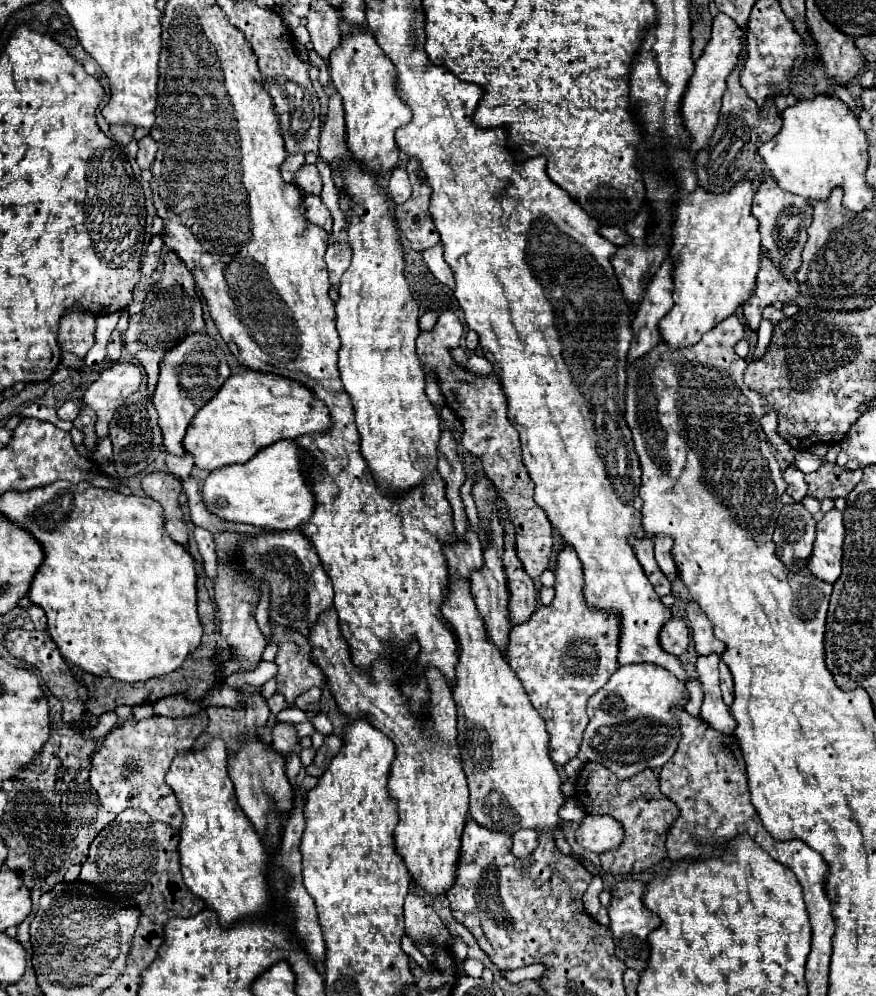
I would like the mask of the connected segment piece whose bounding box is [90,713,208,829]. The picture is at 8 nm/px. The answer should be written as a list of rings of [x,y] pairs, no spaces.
[[[194,713],[180,719],[170,717],[150,717],[142,721],[120,721],[102,741],[102,747],[92,755],[90,761],[90,783],[98,793],[102,807],[110,813],[120,813],[128,807],[146,811],[152,819],[162,821],[178,829],[184,821],[180,801],[166,783],[166,773],[172,759],[178,753],[192,749],[194,739],[206,729],[208,717],[204,713]]]

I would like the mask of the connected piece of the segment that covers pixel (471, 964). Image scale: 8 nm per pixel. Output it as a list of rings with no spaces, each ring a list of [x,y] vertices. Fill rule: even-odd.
[[[466,959],[464,971],[466,971],[466,975],[470,975],[474,979],[480,979],[482,977],[482,971],[484,971],[484,965],[478,959]]]

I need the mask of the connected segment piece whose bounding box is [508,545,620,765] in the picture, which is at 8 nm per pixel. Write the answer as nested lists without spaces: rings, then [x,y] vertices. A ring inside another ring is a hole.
[[[566,545],[558,555],[554,601],[548,607],[536,609],[528,623],[514,625],[508,647],[510,667],[522,681],[532,707],[546,723],[550,757],[556,765],[564,765],[576,757],[588,723],[586,701],[604,687],[618,669],[618,621],[604,611],[590,611],[582,587],[582,565],[576,553],[572,553],[572,547]]]

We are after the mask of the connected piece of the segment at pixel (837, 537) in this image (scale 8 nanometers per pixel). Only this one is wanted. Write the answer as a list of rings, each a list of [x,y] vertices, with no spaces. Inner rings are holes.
[[[832,509],[816,525],[814,551],[812,551],[810,559],[806,561],[812,575],[816,575],[818,579],[822,579],[826,583],[836,583],[836,579],[840,577],[842,545],[844,545],[842,513]]]

